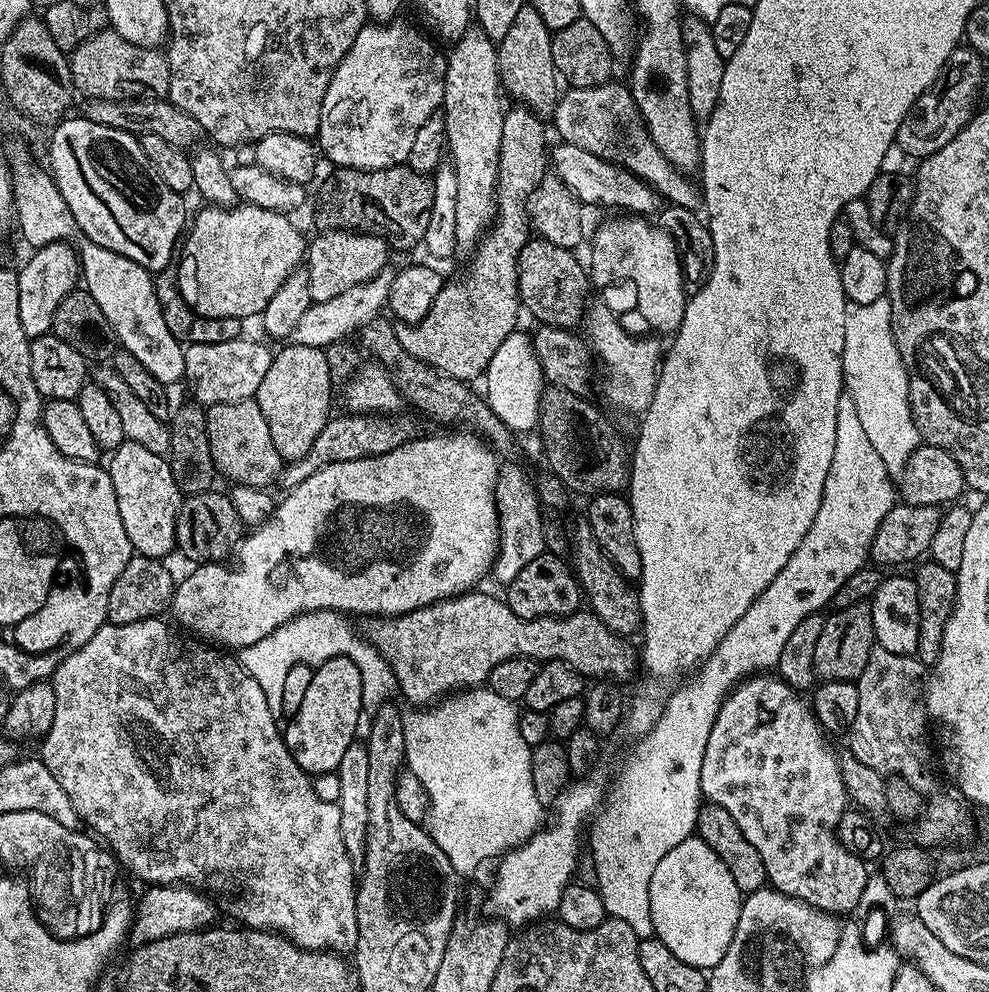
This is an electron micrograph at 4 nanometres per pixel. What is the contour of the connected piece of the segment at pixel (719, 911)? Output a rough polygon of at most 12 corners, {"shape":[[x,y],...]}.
{"shape":[[689,838],[650,882],[655,939],[710,970],[741,903],[720,855]]}

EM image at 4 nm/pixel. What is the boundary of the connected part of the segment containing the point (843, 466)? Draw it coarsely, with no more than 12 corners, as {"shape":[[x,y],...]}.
{"shape":[[856,413],[806,538],[711,659],[775,669],[794,626],[869,563],[897,503]]}

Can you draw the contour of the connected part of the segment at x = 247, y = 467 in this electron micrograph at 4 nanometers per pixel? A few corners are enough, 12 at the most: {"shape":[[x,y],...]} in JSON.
{"shape":[[253,398],[210,404],[212,460],[237,485],[282,471]]}

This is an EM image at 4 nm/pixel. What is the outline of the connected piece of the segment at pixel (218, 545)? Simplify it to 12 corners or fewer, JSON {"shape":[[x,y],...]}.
{"shape":[[193,492],[174,516],[175,547],[220,562],[242,539],[231,495]]}

